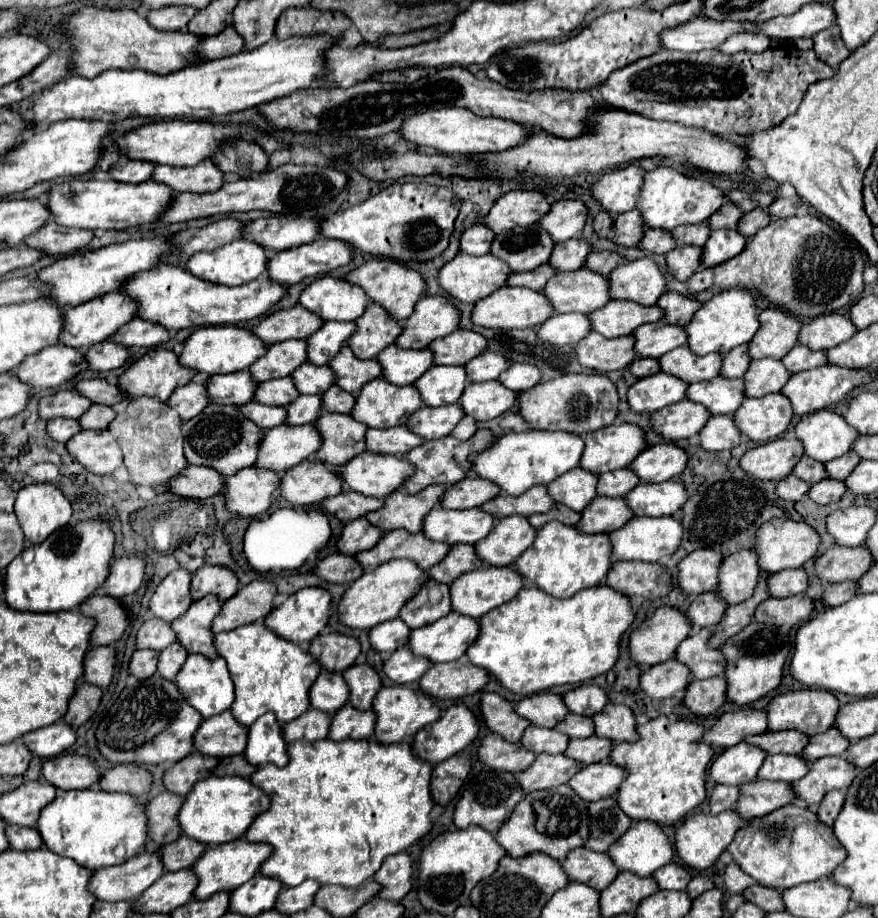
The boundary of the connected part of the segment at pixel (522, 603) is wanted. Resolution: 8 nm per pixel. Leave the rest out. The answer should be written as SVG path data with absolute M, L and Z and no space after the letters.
M605 584L579 590L565 600L555 600L539 588L523 588L509 604L479 618L479 636L465 656L513 694L527 696L553 686L583 684L613 668L619 640L633 618L627 596Z

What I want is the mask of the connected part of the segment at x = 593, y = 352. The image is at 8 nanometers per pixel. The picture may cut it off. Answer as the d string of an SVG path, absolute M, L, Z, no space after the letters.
M589 332L575 346L575 354L581 366L593 368L601 374L627 368L637 356L633 352L633 336L603 338L597 332Z

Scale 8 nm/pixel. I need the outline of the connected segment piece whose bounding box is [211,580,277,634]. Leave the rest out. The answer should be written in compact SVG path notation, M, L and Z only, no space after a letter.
M255 580L243 586L231 600L227 600L213 620L213 634L235 630L239 626L263 620L273 608L273 596L277 594L271 582Z

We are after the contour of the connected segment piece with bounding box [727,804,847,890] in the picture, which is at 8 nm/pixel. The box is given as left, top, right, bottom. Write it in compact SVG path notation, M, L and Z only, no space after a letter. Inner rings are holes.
M787 804L767 816L749 820L745 826L739 828L739 834L735 834L727 852L731 852L733 862L737 862L737 866L745 874L749 874L757 884L769 882L763 886L777 888L777 890L785 890L803 882L819 880L821 876L829 876L847 856L847 852L835 838L833 830L821 824L813 812L795 804ZM801 822L811 822L819 830L819 834L825 838L825 846L809 846L805 850L801 850L799 846L793 846L793 832Z

